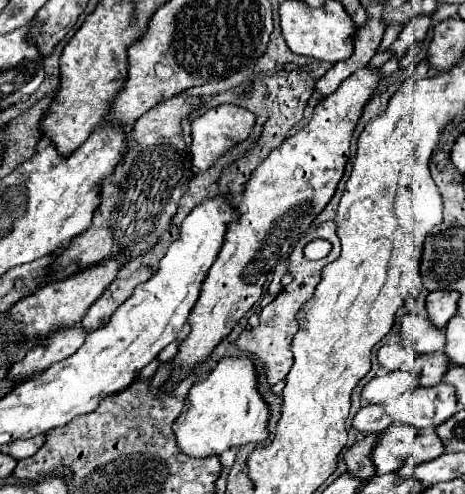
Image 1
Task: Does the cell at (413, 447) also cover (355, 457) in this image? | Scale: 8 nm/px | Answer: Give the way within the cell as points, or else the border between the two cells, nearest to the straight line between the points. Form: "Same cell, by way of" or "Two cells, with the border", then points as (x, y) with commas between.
Two cells, with the border (376, 474), (376, 469), (374, 466), (374, 462), (372, 462), (371, 455), (374, 450), (375, 443), (377, 442), (378, 434)

